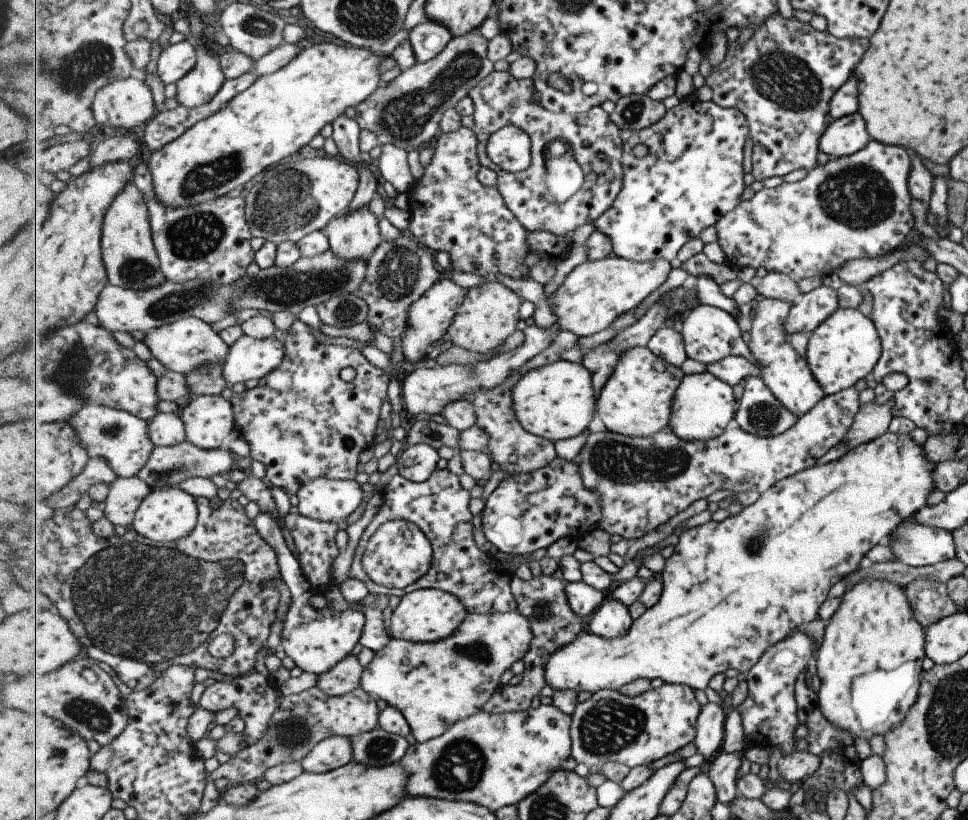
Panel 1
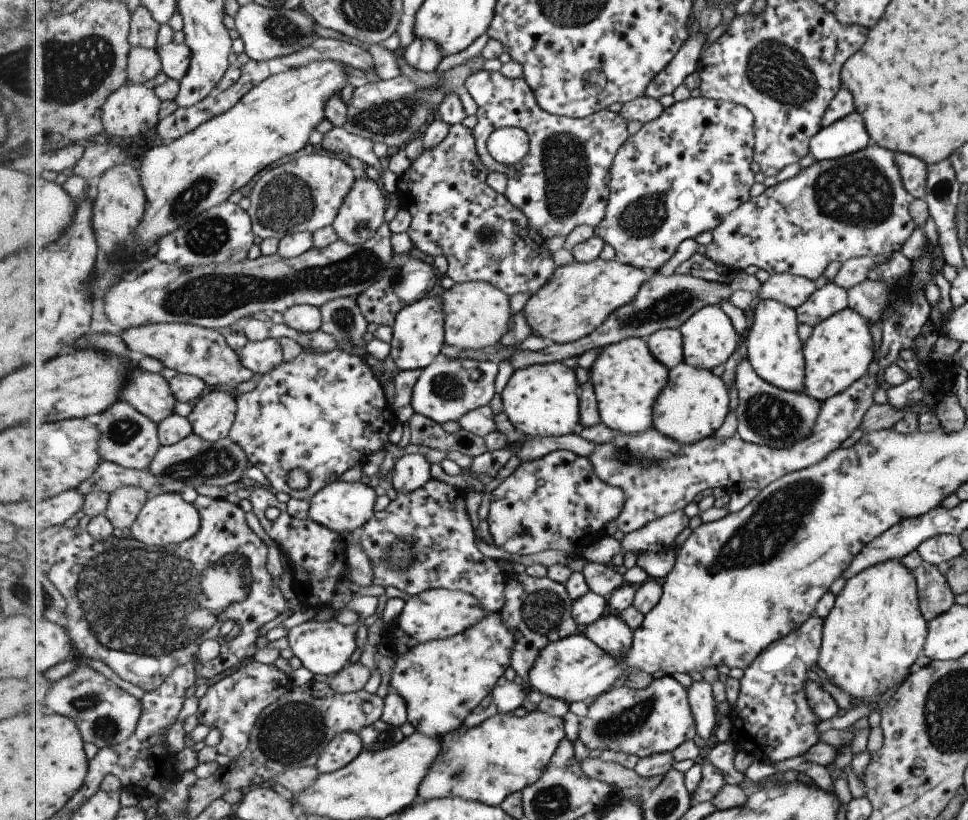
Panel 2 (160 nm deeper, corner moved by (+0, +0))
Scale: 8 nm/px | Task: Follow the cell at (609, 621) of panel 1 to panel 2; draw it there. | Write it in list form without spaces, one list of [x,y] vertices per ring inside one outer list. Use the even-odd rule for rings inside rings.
[[[608,611],[606,616],[583,628],[582,631],[615,658],[629,654],[633,648],[635,632],[619,614],[612,611]]]

